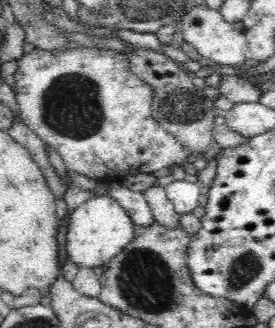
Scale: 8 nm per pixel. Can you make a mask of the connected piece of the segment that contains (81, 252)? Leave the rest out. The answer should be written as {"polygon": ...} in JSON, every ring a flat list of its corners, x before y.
{"polygon":[[99,195,81,203,72,214,66,233,65,250,78,268,102,266,125,248,135,237,135,224,121,202,111,195]]}

